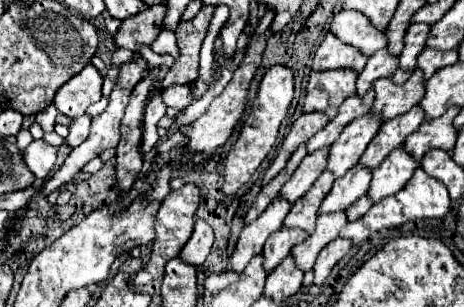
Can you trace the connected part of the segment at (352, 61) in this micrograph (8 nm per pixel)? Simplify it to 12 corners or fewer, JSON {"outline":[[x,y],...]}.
{"outline":[[327,33],[313,71],[363,71],[367,57]]}

